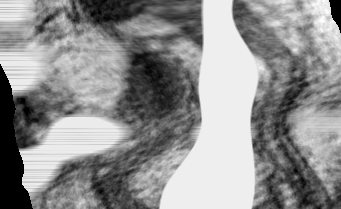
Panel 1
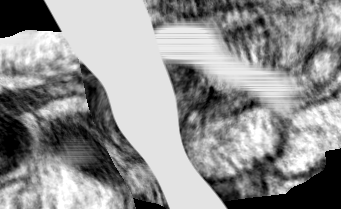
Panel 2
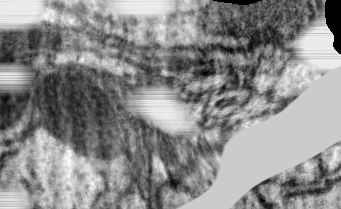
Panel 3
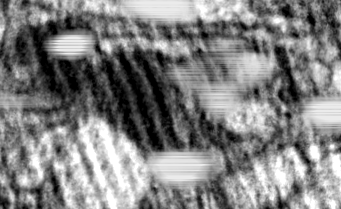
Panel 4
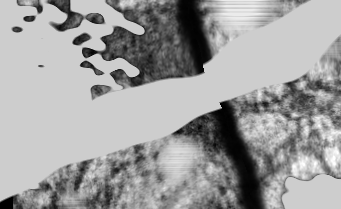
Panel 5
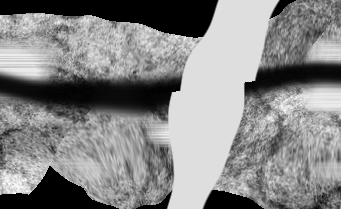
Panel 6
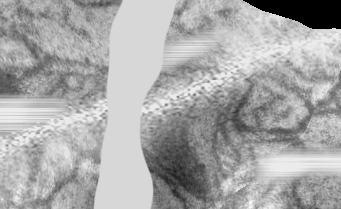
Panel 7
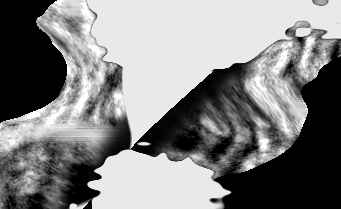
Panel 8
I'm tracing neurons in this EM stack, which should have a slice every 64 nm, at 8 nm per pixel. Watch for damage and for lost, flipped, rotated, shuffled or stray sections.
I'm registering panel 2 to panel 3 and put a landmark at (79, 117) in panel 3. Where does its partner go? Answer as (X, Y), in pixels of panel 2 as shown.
(81, 156)

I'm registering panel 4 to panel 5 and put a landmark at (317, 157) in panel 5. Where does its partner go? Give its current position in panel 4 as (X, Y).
(303, 153)

